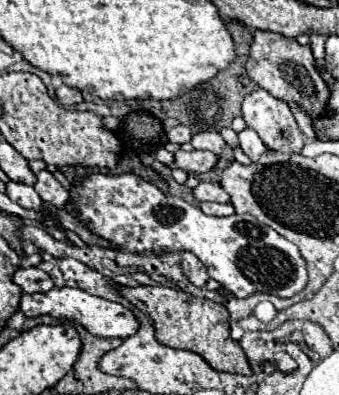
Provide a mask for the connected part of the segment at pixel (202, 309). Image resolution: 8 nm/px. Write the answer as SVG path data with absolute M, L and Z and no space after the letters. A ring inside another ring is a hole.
M162 285L120 287L120 293L132 305L136 305L140 311L152 317L156 325L156 339L160 343L170 345L174 349L190 349L202 355L216 371L228 371L228 373L240 373L240 375L254 373L248 363L248 357L244 355L244 349L240 347L238 341L230 337L230 315L222 303L198 299L194 295L188 295L186 291L176 291Z

